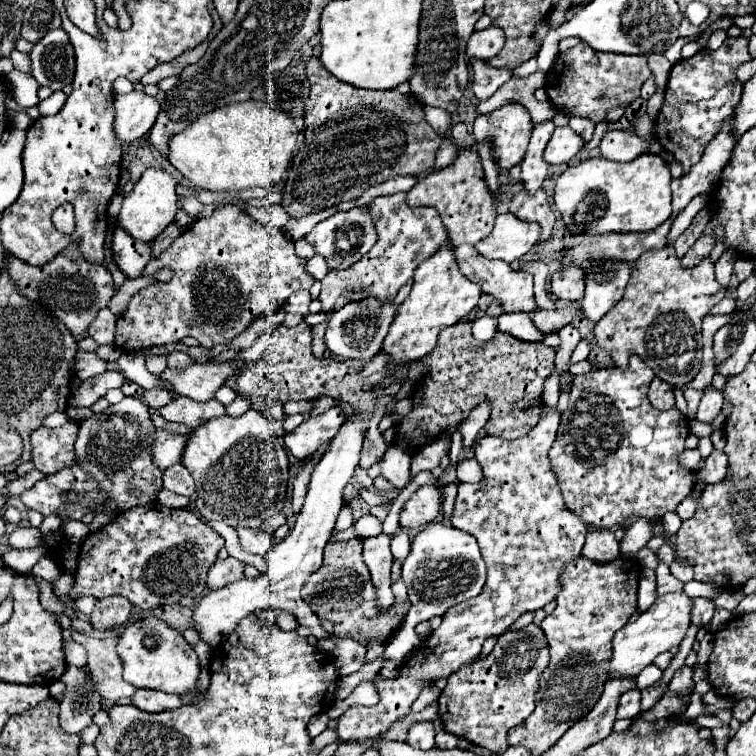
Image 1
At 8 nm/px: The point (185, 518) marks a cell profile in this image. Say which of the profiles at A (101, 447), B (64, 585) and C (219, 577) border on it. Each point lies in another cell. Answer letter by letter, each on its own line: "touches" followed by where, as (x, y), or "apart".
A: touches (137, 506)
B: touches (73, 583)
C: touches (206, 574)

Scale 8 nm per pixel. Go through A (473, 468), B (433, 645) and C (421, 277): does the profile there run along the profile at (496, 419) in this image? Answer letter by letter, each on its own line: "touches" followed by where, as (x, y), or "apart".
A: apart
B: touches (521, 436)
C: touches (438, 337)

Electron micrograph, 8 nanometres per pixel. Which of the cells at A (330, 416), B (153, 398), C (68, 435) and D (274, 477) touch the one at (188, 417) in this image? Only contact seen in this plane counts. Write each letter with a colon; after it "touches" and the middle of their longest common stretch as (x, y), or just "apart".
A: apart
B: touches (168, 403)
C: apart
D: touches (207, 420)

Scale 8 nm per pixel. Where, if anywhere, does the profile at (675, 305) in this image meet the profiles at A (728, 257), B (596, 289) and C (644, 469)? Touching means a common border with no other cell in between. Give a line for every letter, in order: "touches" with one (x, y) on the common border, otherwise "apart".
A: touches (717, 278)
B: touches (623, 294)
C: touches (641, 359)

